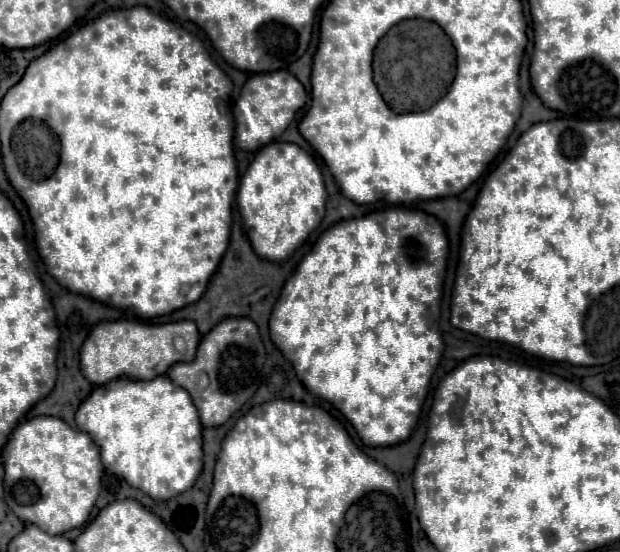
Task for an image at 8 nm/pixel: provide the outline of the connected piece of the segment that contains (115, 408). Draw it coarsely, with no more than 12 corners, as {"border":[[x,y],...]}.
{"border":[[168,376],[112,380],[76,424],[154,500],[202,472],[202,424]]}

